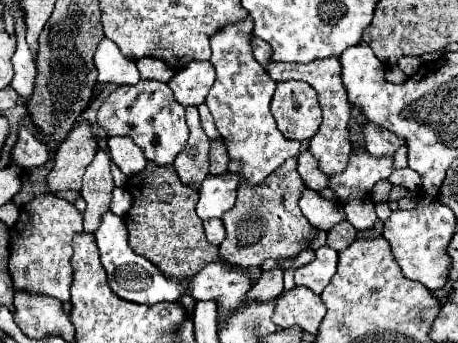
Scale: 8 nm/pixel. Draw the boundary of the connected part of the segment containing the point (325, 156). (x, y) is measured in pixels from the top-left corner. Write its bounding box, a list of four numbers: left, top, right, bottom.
[265,57,351,175]

